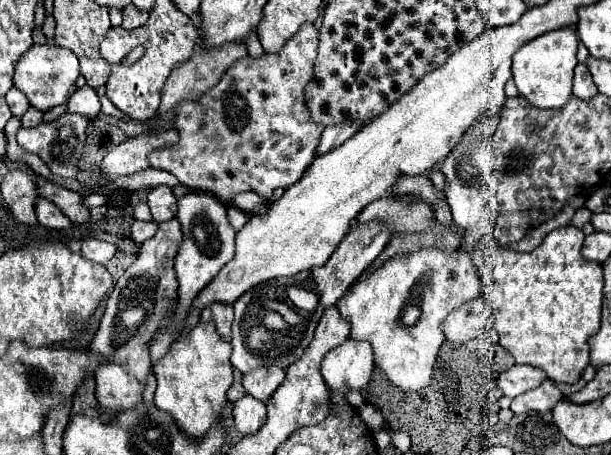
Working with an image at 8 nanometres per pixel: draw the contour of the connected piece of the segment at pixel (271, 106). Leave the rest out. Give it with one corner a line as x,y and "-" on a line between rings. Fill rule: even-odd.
311,23
303,25
279,53
263,53
259,59
243,57
235,61
221,81
197,97
193,105
183,101
177,103
175,129
179,131
179,141
165,149
153,149
147,155
149,167
173,173
183,185
197,191
207,191
219,197
223,203
229,203
231,197
245,191
253,191
259,197
269,199
275,189
295,185
317,157
317,145
325,129
325,125
311,119
311,111
305,103
305,87
313,79
317,47
319,31

